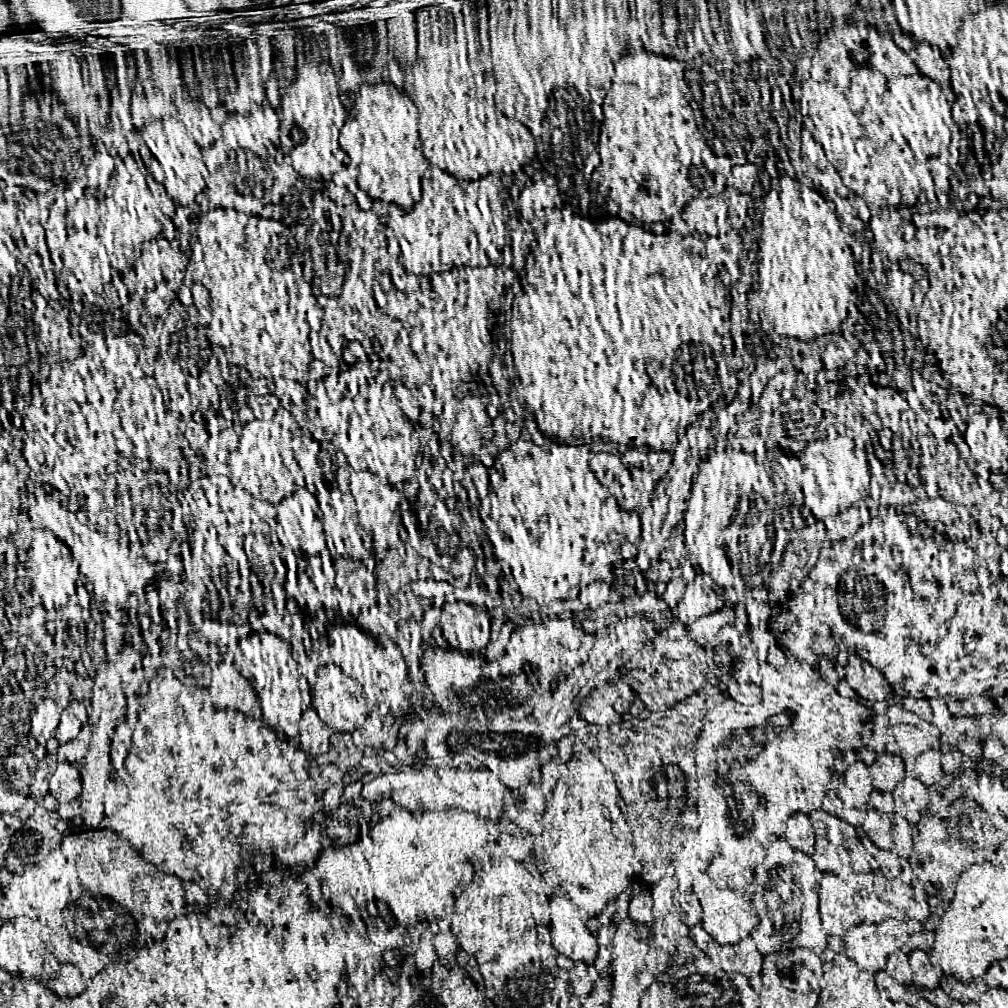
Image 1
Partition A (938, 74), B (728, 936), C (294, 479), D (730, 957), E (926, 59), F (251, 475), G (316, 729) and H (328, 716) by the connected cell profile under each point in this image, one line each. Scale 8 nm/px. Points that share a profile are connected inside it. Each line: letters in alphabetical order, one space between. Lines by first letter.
A E
B
C F
D
G
H

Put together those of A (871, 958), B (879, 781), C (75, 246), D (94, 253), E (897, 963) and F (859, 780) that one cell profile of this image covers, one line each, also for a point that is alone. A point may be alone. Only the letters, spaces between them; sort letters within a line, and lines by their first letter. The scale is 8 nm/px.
A
B
C D
E
F

